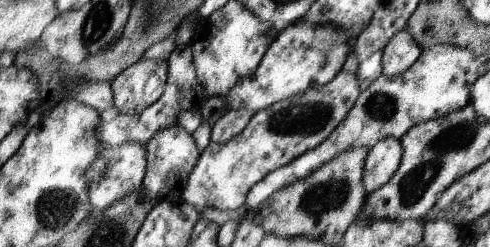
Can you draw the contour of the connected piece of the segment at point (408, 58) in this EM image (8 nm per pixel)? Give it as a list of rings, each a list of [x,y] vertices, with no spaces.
[[[405,27],[405,30],[397,33],[383,50],[383,74],[393,77],[406,72],[418,60],[422,51],[408,32],[408,27]]]

